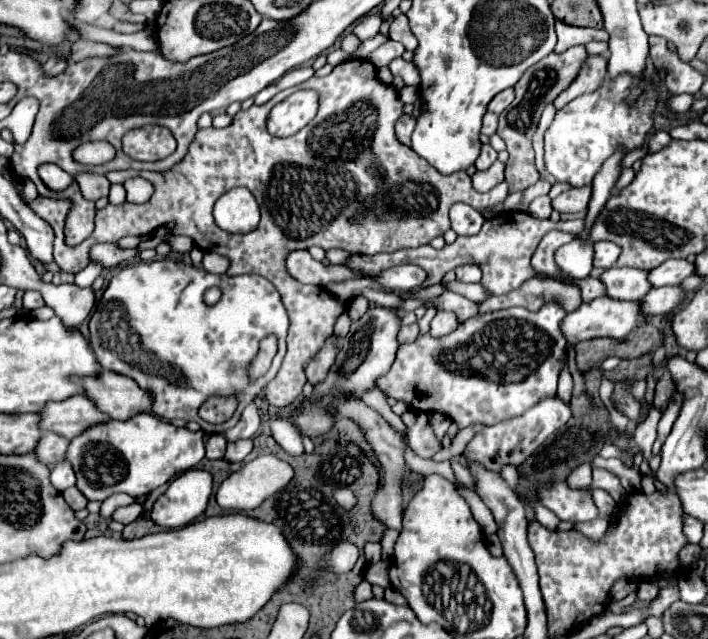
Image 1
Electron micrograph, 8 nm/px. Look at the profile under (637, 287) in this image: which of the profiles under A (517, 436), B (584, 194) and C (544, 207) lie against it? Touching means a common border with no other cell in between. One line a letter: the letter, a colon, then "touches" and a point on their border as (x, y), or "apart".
A: apart
B: apart
C: apart

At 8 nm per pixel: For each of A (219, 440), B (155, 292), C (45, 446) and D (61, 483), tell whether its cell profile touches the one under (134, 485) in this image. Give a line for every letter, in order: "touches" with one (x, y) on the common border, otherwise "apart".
A: touches (204, 448)
B: touches (159, 417)
C: touches (65, 449)
D: touches (72, 469)

